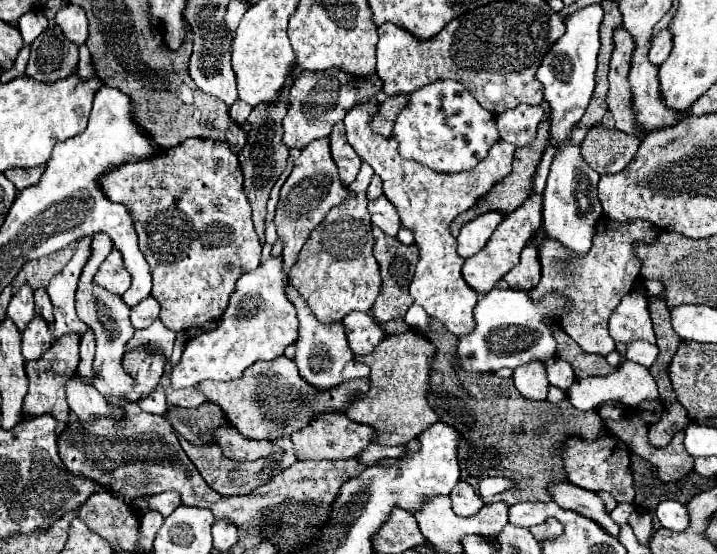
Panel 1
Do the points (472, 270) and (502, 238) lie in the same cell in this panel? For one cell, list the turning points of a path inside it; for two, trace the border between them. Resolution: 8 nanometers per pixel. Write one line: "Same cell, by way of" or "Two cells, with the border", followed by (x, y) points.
Same cell, by way of (497, 257)

